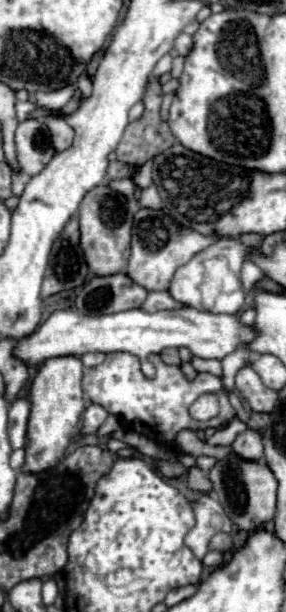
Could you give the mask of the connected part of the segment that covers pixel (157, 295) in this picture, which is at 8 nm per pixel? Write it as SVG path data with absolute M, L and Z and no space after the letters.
M149 292L141 308L145 312L157 312L157 310L177 310L177 308L183 308L183 304L173 300L169 292Z

